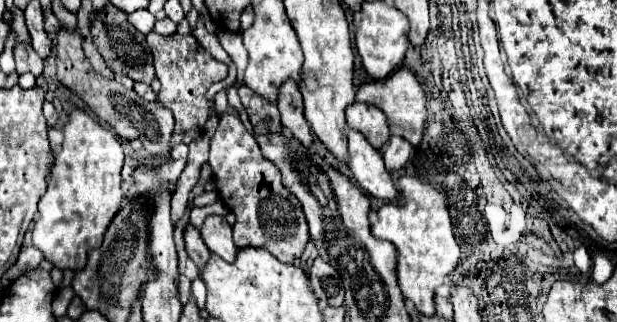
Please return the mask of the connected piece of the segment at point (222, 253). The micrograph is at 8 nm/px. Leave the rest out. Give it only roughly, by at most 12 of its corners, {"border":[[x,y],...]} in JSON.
{"border":[[207,217],[201,237],[227,263],[237,259],[225,217]]}

